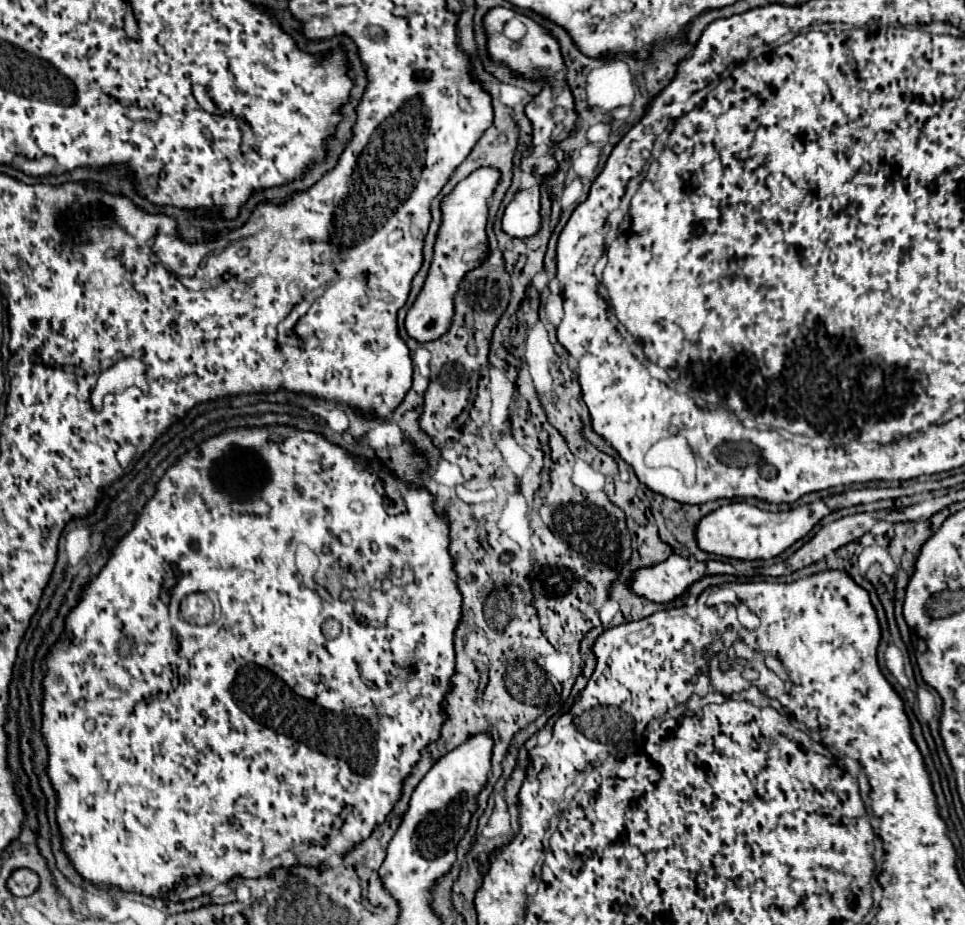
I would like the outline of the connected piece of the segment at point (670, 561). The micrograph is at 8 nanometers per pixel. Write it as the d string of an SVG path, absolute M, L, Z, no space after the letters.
M671 556L665 562L661 562L659 566L653 566L653 568L647 568L647 570L637 570L635 576L633 576L631 588L633 588L635 594L645 596L653 602L673 602L675 598L683 596L701 578L717 574L731 575L731 572L733 572L733 566L727 562L716 560L693 562L693 560L687 560L687 558L681 558L681 556Z

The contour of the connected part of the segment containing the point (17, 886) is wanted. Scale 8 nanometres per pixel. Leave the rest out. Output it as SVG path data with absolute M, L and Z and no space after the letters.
M15 870L7 882L7 888L13 896L29 896L37 890L39 878L31 870Z

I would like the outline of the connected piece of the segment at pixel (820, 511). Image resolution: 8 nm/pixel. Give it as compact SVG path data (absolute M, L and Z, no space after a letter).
M917 482L911 486L899 486L899 488L863 488L863 490L849 490L839 496L827 496L823 500L817 500L813 504L797 506L785 512L767 512L757 506L751 506L747 502L733 502L717 508L715 512L707 514L703 522L697 526L697 542L699 548L711 554L721 554L727 558L737 558L737 560L767 560L773 556L779 556L783 550L787 550L791 544L801 540L805 534L811 532L811 528L827 514L839 508L849 508L857 504L869 504L877 502L883 498L899 498L899 496L911 496L923 490L937 490L941 488L941 482Z

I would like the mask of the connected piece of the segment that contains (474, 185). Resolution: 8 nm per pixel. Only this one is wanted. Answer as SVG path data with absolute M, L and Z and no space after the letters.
M485 166L469 174L461 180L455 190L443 198L443 222L439 228L439 236L435 242L433 262L425 280L421 294L417 296L415 304L409 308L405 318L405 328L411 338L417 342L431 342L443 336L451 328L451 320L455 316L453 298L459 290L459 282L471 270L475 270L483 260L489 256L489 242L487 242L487 200L493 196L499 184L501 172Z

